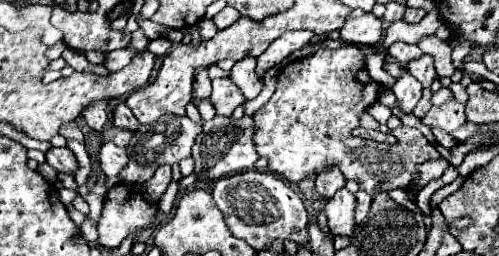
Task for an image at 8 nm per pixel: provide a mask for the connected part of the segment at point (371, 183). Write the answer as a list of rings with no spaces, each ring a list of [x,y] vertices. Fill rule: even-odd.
[[[344,46],[338,50],[318,50],[310,58],[296,60],[282,68],[280,82],[272,98],[254,114],[254,120],[258,124],[258,132],[254,134],[256,150],[260,156],[268,158],[270,172],[286,178],[288,182],[296,184],[302,180],[308,172],[318,172],[326,162],[338,162],[338,168],[346,178],[352,178],[358,182],[358,186],[368,192],[370,196],[378,192],[388,192],[392,188],[406,188],[412,180],[418,178],[416,166],[426,160],[440,158],[440,152],[436,146],[416,128],[400,126],[392,130],[392,136],[396,138],[396,144],[378,144],[374,140],[364,140],[352,136],[352,130],[358,126],[358,114],[364,112],[372,102],[378,100],[378,88],[382,88],[380,82],[374,82],[366,70],[366,56],[356,46]]]

